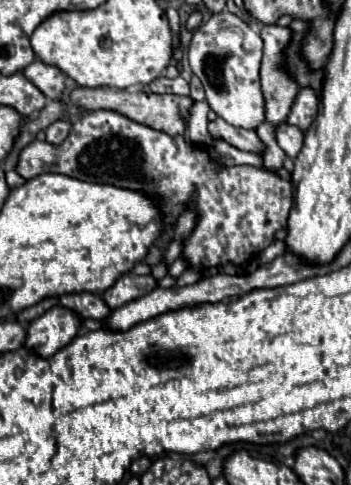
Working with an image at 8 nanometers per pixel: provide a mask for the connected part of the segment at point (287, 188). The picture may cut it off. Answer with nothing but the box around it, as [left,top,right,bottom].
[16,111,292,271]

